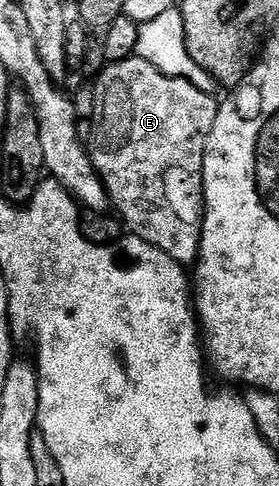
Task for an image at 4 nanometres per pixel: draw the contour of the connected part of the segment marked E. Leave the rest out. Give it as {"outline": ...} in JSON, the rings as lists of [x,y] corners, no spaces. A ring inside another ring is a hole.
{"outline":[[[135,55],[127,57],[125,61],[113,61],[107,68],[108,70],[100,77],[100,85],[98,84],[96,113],[92,122],[93,131],[90,138],[92,166],[95,167],[96,174],[102,179],[111,208],[117,209],[115,212],[118,214],[119,220],[135,236],[141,237],[142,240],[154,247],[158,247],[158,251],[166,251],[166,255],[170,255],[170,259],[174,259],[180,265],[195,266],[196,259],[200,255],[200,232],[204,226],[204,139],[214,127],[218,108],[217,98],[213,94],[203,93],[201,89],[194,87],[194,83],[190,83],[186,79],[168,77],[165,73],[160,73],[158,67],[146,63],[146,59]]]}

